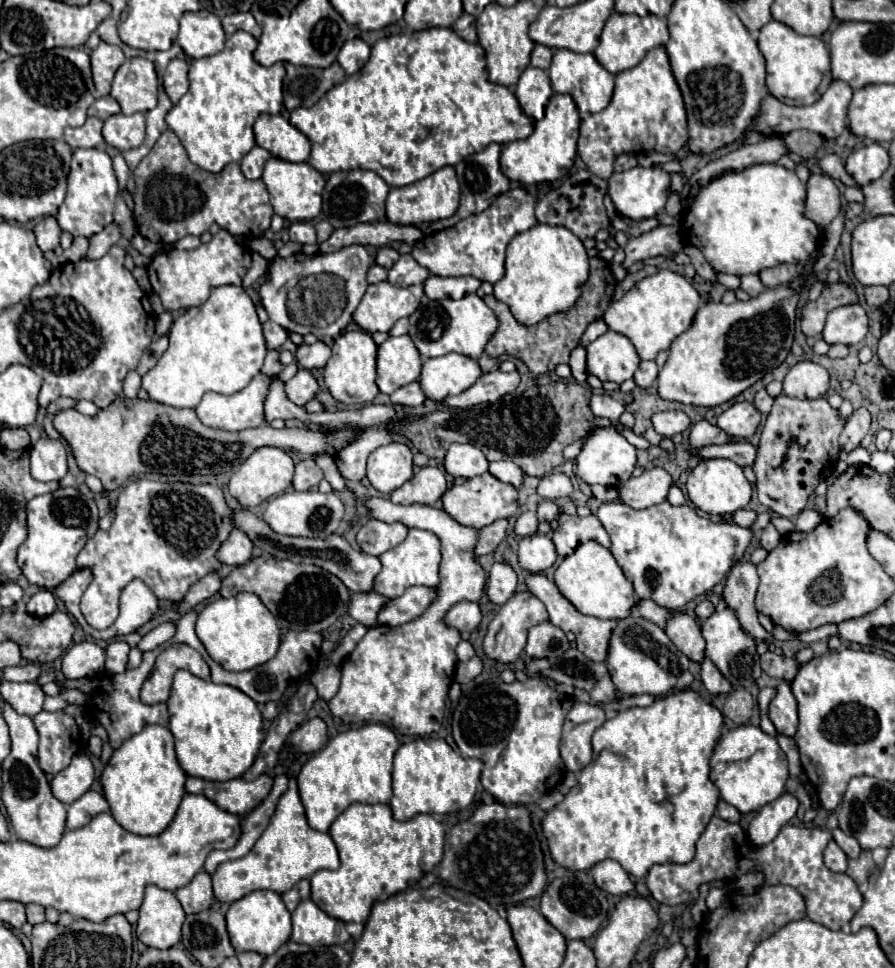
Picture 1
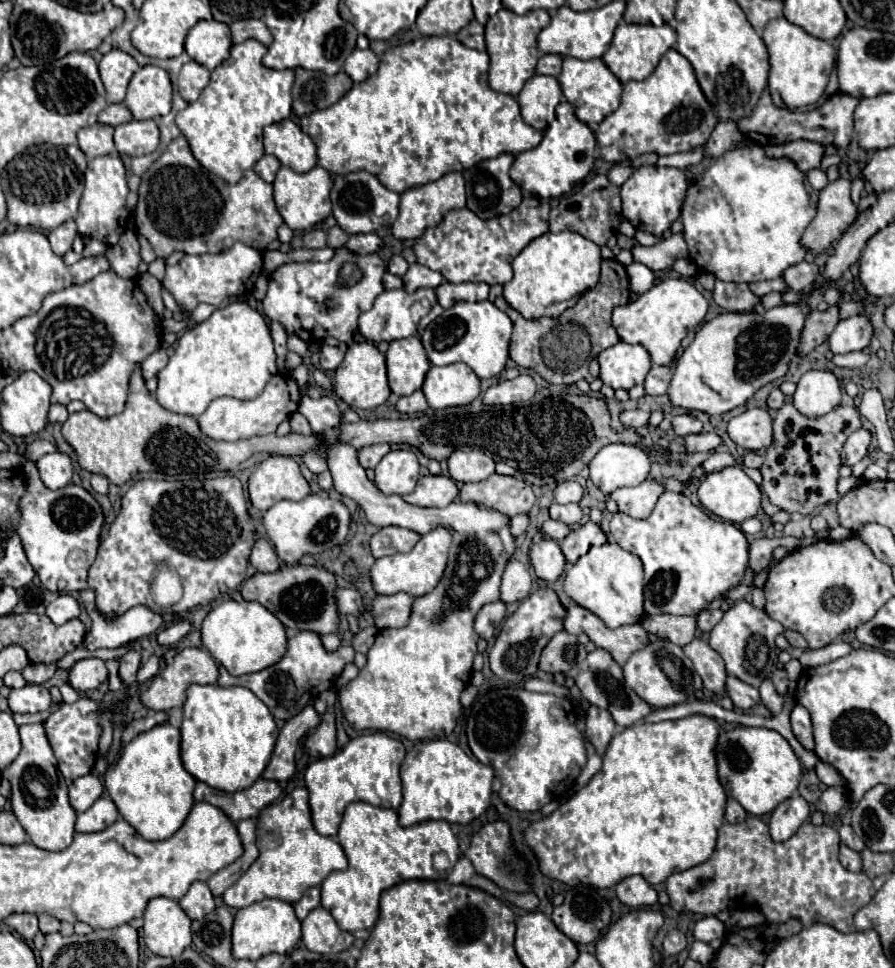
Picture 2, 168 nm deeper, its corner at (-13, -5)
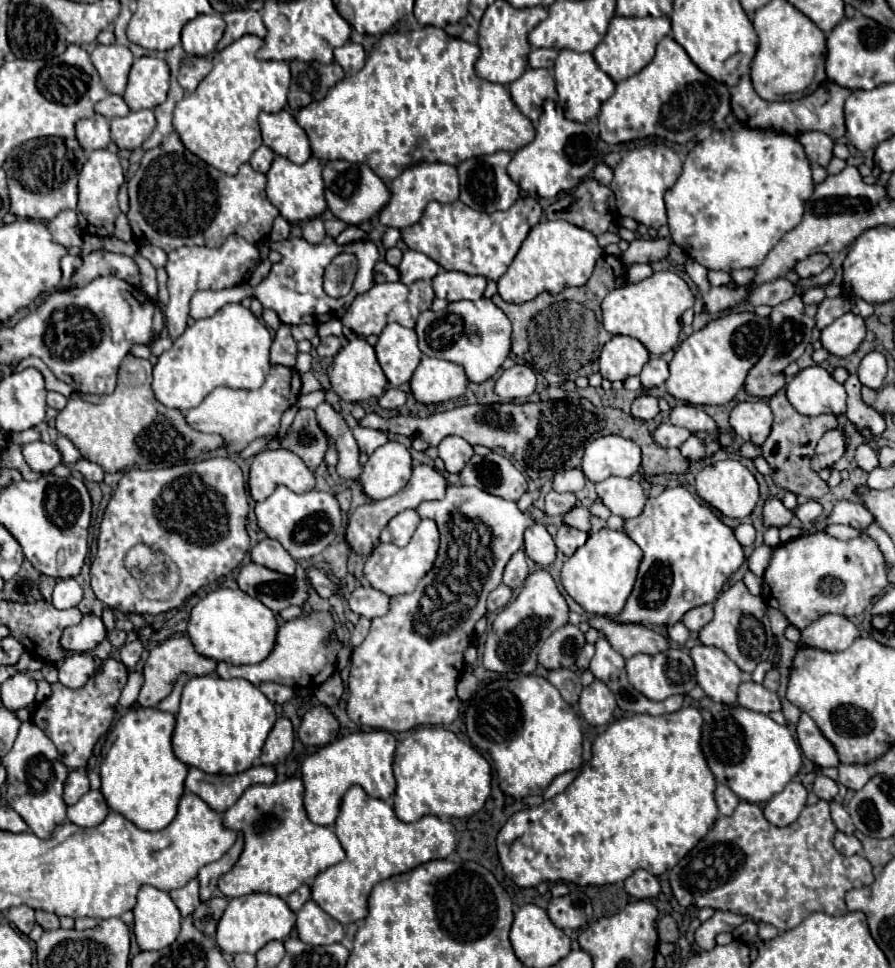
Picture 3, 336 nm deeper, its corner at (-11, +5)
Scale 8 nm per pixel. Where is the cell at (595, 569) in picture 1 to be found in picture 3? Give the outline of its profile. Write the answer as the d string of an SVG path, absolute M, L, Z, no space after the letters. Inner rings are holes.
M601 529L591 533L587 543L565 561L561 569L561 583L587 613L613 617L623 611L623 603L627 603L627 595L631 595L642 557L643 551L635 547L623 531Z

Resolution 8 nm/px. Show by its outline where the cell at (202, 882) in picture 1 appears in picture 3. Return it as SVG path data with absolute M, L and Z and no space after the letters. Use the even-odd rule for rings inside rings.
M191 879L185 887L175 889L169 895L175 901L175 905L179 907L179 911L181 911L183 917L191 915L201 905L201 901L199 901L199 881L197 879Z

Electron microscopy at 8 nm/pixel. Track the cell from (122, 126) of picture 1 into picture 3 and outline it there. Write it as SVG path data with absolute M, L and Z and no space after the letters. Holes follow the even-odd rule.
M153 109L131 111L125 117L111 119L111 139L119 149L137 149L151 137L155 131L155 115Z

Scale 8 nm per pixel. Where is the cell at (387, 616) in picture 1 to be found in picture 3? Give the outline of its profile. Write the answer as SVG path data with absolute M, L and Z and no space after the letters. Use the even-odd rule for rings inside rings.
M361 585L351 593L349 607L357 615L363 615L367 619L375 619L375 617L381 617L389 611L389 601L391 601L391 597L387 593L377 591L369 585Z

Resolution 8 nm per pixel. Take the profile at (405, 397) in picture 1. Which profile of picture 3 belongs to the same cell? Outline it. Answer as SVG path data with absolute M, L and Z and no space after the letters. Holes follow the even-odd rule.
M391 387L391 389L387 389L385 395L379 399L379 405L385 407L385 409L397 409L397 407L405 405L405 401L407 401L407 393L401 391L401 389Z

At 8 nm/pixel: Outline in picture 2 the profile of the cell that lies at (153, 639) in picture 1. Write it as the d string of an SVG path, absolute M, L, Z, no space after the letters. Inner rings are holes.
M153 655L147 663L141 665L141 669L139 669L139 673L137 673L137 683L145 683L145 681L151 679L153 675L157 675L157 671L159 671L159 659Z

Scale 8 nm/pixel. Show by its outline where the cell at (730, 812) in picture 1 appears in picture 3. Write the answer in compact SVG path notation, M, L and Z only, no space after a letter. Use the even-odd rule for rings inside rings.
M717 785L715 801L721 815L731 815L731 811L735 811L735 807L739 805L739 797L727 785Z

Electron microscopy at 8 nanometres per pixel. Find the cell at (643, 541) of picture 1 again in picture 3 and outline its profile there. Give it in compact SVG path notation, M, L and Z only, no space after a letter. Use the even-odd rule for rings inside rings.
M683 485L667 487L657 497L649 497L643 513L635 519L625 519L625 533L643 549L643 561L639 567L637 583L631 597L625 603L625 609L617 617L623 623L643 623L643 625L673 625L689 609L713 603L723 589L725 581L743 565L745 553L741 543L735 539L735 533L725 525L709 505L699 503Z

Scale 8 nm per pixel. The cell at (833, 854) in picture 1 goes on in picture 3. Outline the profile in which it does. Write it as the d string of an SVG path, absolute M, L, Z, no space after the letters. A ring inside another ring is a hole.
M837 833L835 835L835 849L843 855L857 855L857 853L861 853L861 843L855 835Z

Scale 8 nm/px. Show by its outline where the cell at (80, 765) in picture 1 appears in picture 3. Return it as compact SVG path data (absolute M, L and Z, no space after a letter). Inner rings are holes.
M77 769L77 771L71 771L69 777L67 777L67 783L65 783L65 803L67 805L73 805L77 803L87 791L89 791L89 777L83 769Z

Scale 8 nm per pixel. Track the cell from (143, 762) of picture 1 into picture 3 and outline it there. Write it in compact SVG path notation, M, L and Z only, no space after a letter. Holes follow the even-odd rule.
M131 709L119 719L109 735L107 751L101 761L101 793L107 805L133 821L139 829L161 831L177 815L179 799L185 791L189 767L171 749L175 715L157 709Z

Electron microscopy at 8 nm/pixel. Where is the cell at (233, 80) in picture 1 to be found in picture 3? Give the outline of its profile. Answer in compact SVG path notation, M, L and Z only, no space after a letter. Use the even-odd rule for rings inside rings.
M243 35L223 51L215 53L211 73L199 87L185 95L173 113L173 127L183 145L215 169L235 175L239 165L249 161L253 151L261 145L261 131L257 117L261 111L277 113L287 105L289 93L289 63L261 61L255 57L263 39L257 35Z

